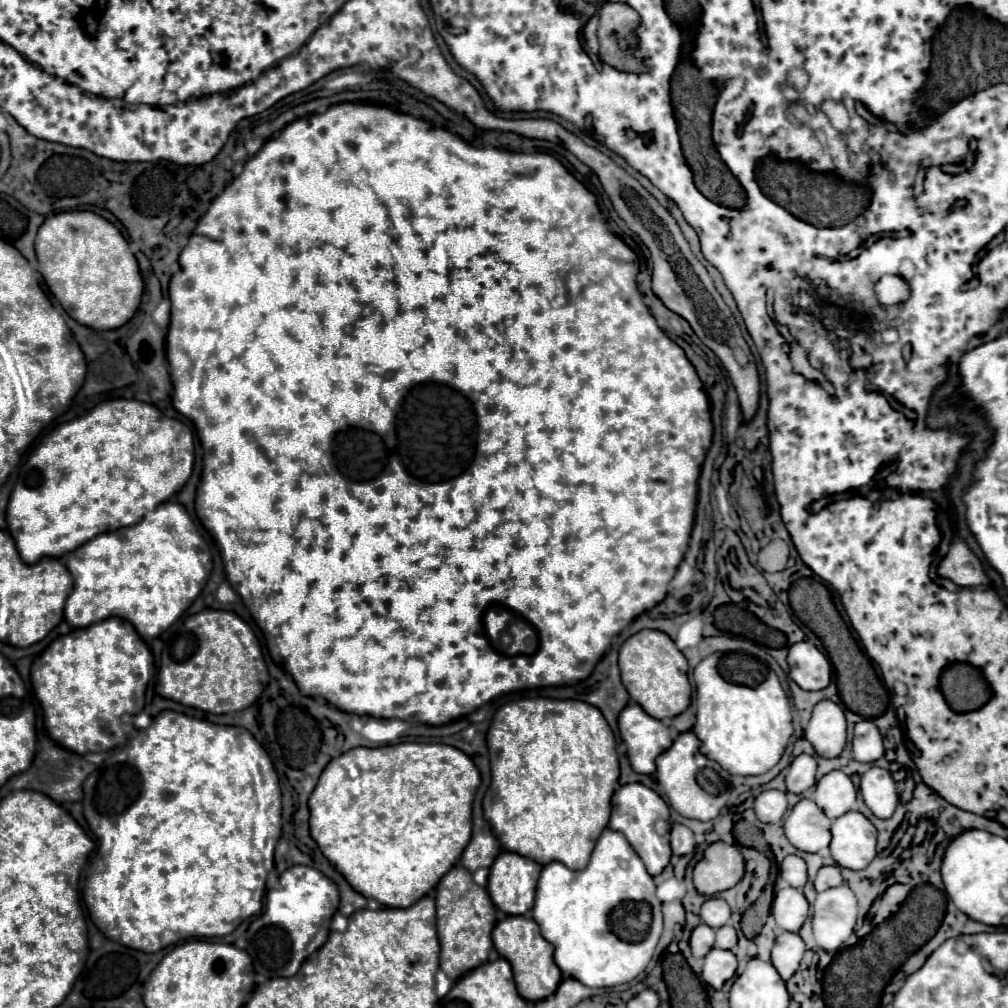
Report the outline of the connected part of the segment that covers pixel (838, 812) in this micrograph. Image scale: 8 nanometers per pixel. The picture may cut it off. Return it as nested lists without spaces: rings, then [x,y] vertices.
[[[831,771],[821,777],[815,787],[813,801],[825,811],[829,819],[837,819],[853,809],[857,791],[843,771]]]

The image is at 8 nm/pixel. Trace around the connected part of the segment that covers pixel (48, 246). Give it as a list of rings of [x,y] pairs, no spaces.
[[[65,211],[45,219],[35,239],[35,251],[39,259],[39,269],[51,293],[59,299],[65,311],[71,311],[71,317],[81,325],[93,329],[113,329],[125,325],[135,315],[143,295],[143,279],[137,259],[131,253],[123,233],[101,215],[93,211]]]

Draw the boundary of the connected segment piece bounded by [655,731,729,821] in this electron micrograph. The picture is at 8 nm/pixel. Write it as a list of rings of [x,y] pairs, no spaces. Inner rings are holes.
[[[693,731],[681,733],[681,735],[673,741],[673,745],[671,745],[665,753],[661,753],[661,755],[657,757],[657,773],[655,773],[655,775],[657,775],[659,785],[663,787],[663,793],[667,793],[669,805],[671,805],[679,815],[689,817],[689,819],[699,819],[699,821],[711,821],[711,819],[715,819],[715,817],[719,815],[719,811],[721,811],[721,807],[727,803],[729,795],[725,795],[725,793],[711,795],[711,793],[703,791],[703,789],[697,785],[695,775],[697,775],[701,769],[705,769],[705,767],[715,769],[721,777],[729,777],[729,773],[723,771],[719,763],[715,763],[715,761],[707,759],[705,755],[701,755],[701,753],[699,753],[699,745],[701,745],[701,743],[699,743],[699,739],[695,737]]]

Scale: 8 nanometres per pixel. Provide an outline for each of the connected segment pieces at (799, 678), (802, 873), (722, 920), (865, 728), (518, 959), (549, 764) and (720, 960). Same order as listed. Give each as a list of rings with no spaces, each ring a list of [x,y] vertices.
[[[809,641],[789,645],[789,677],[807,691],[825,689],[831,683],[829,659]]]
[[[787,855],[781,863],[781,877],[791,885],[801,889],[807,883],[807,865],[799,855]]]
[[[709,897],[701,907],[701,921],[707,923],[709,927],[713,927],[713,929],[727,925],[729,917],[731,917],[729,905],[719,897]]]
[[[861,719],[853,729],[853,759],[873,763],[883,757],[883,737],[871,719]]]
[[[509,915],[503,921],[499,921],[493,929],[493,943],[499,951],[499,955],[511,963],[517,991],[523,999],[541,1001],[541,999],[549,997],[557,989],[557,985],[561,983],[561,971],[553,961],[555,947],[543,939],[537,923],[531,917]]]
[[[517,699],[495,713],[487,731],[487,747],[493,781],[483,799],[483,813],[503,849],[525,855],[541,865],[561,861],[569,869],[585,869],[609,821],[611,795],[619,779],[615,737],[601,711],[585,701]]]
[[[713,947],[709,955],[703,961],[703,971],[701,971],[701,981],[713,989],[721,989],[727,979],[735,975],[737,969],[737,957],[731,951]]]

